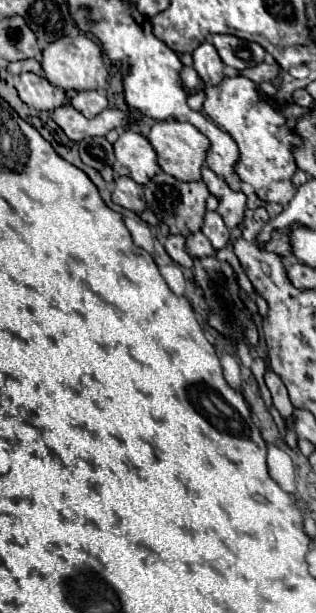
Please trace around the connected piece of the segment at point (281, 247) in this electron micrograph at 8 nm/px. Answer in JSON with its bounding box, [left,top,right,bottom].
[266,236,290,256]

